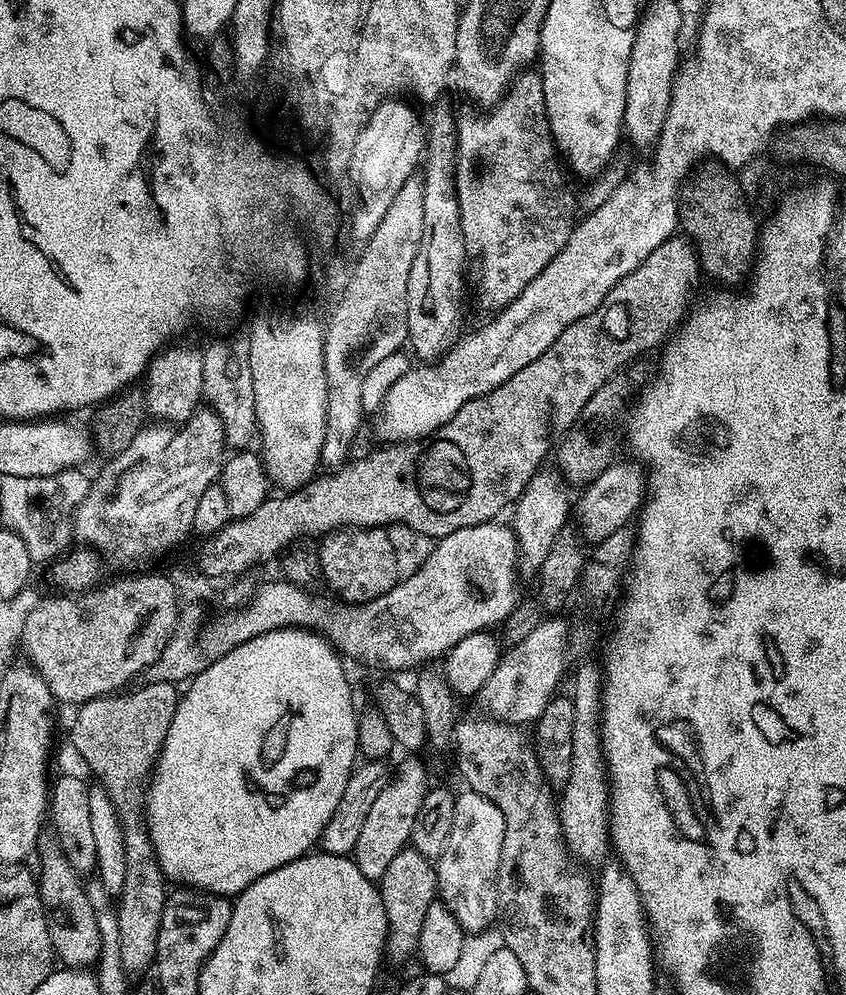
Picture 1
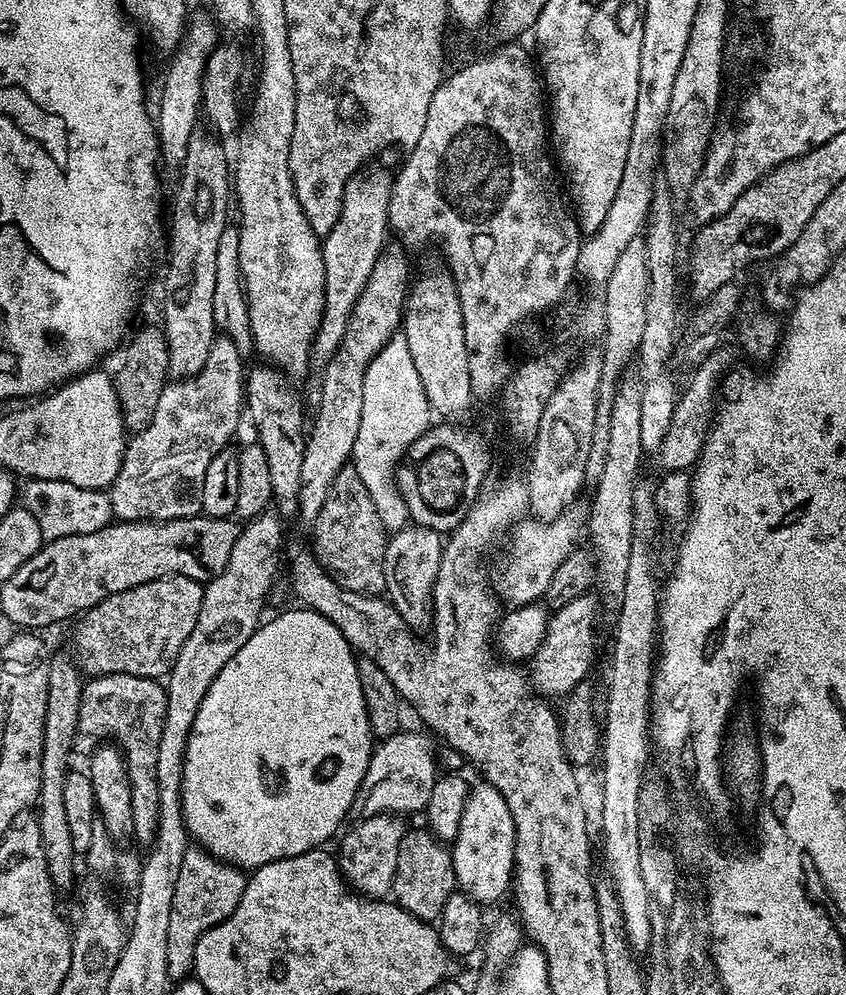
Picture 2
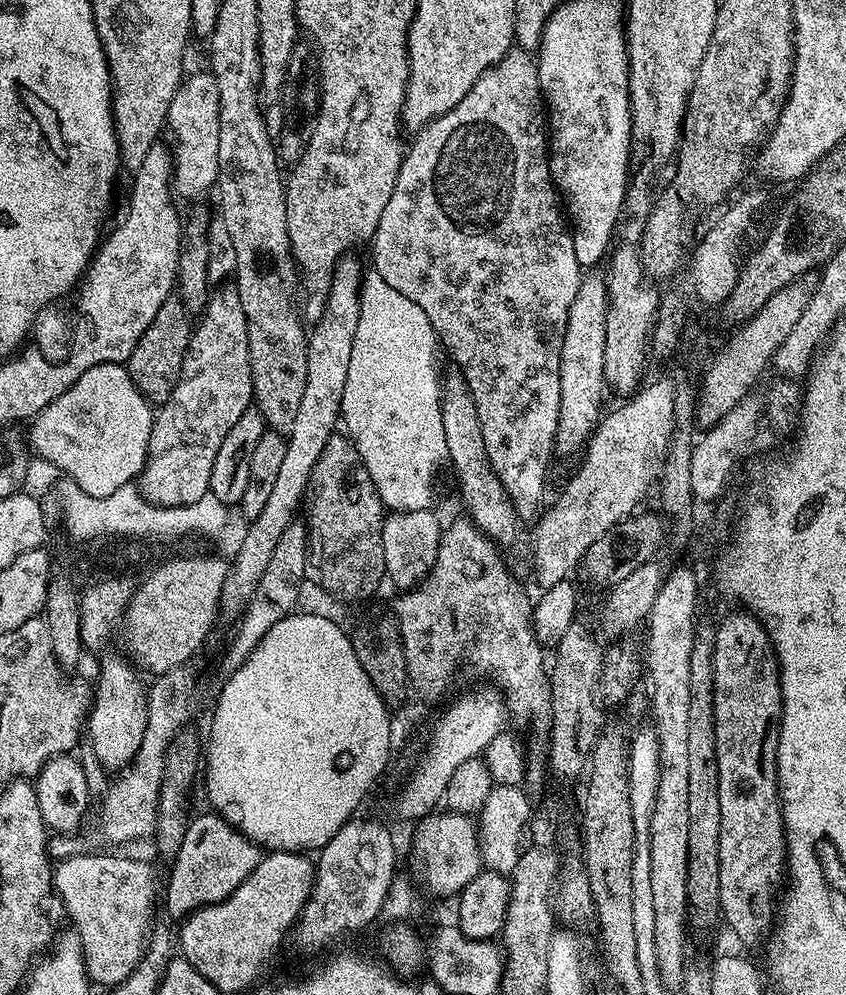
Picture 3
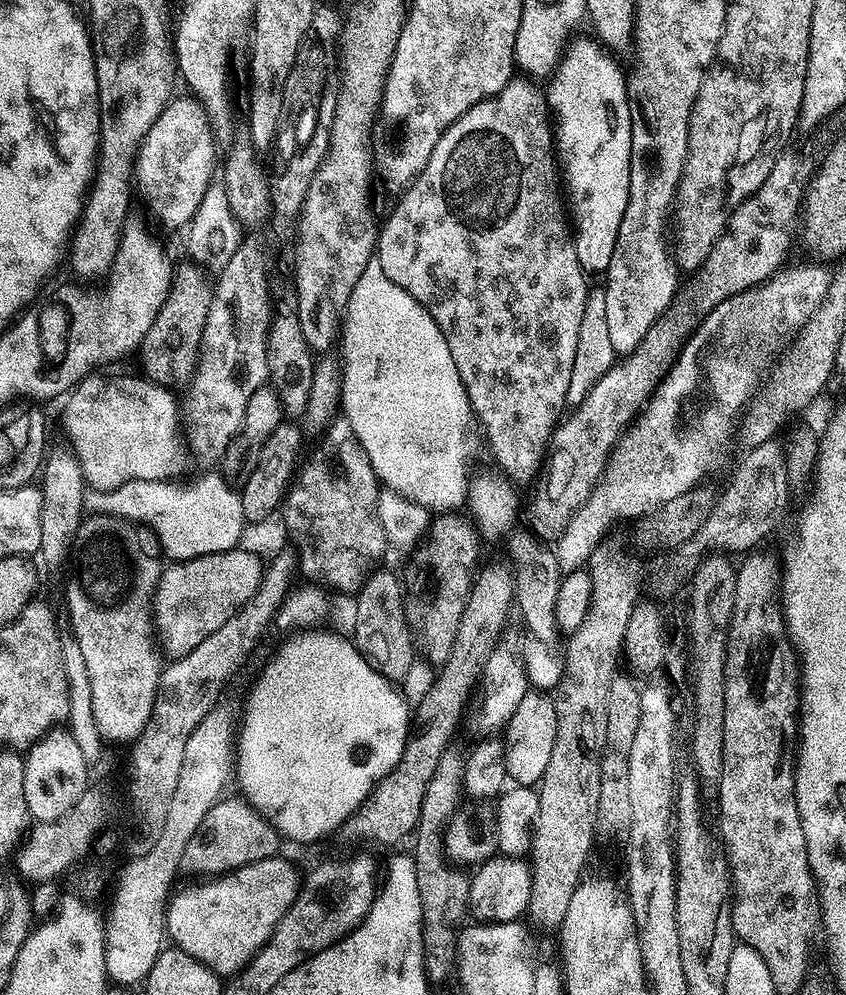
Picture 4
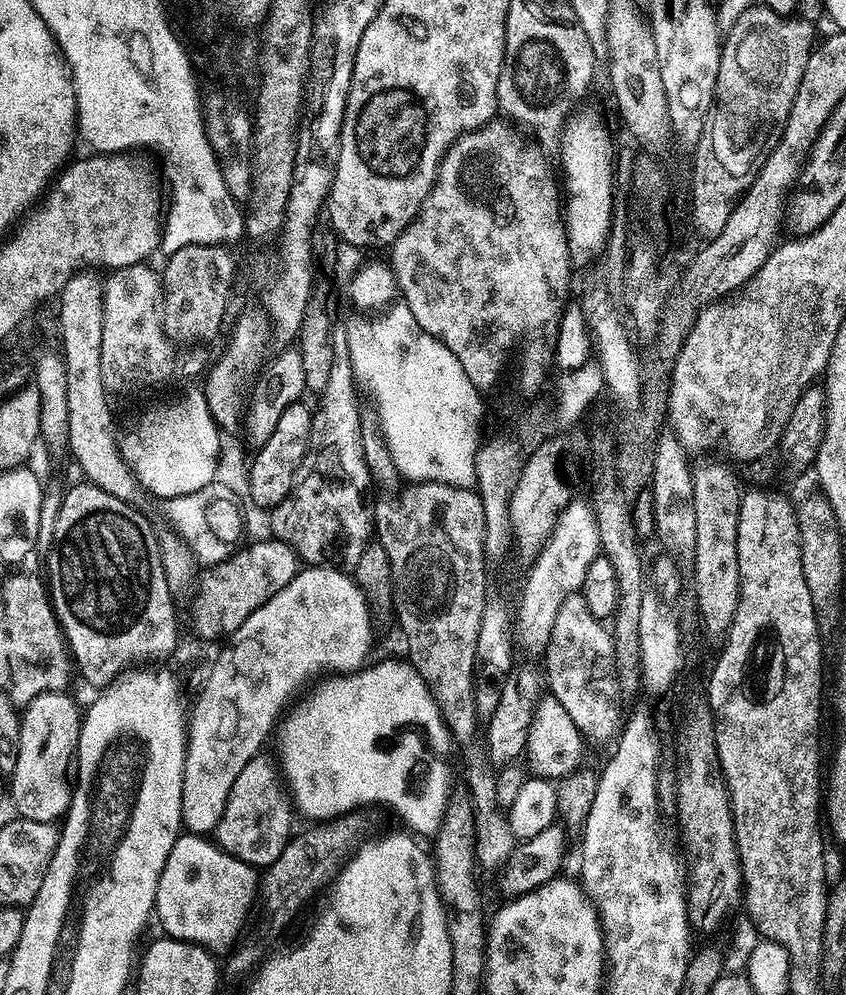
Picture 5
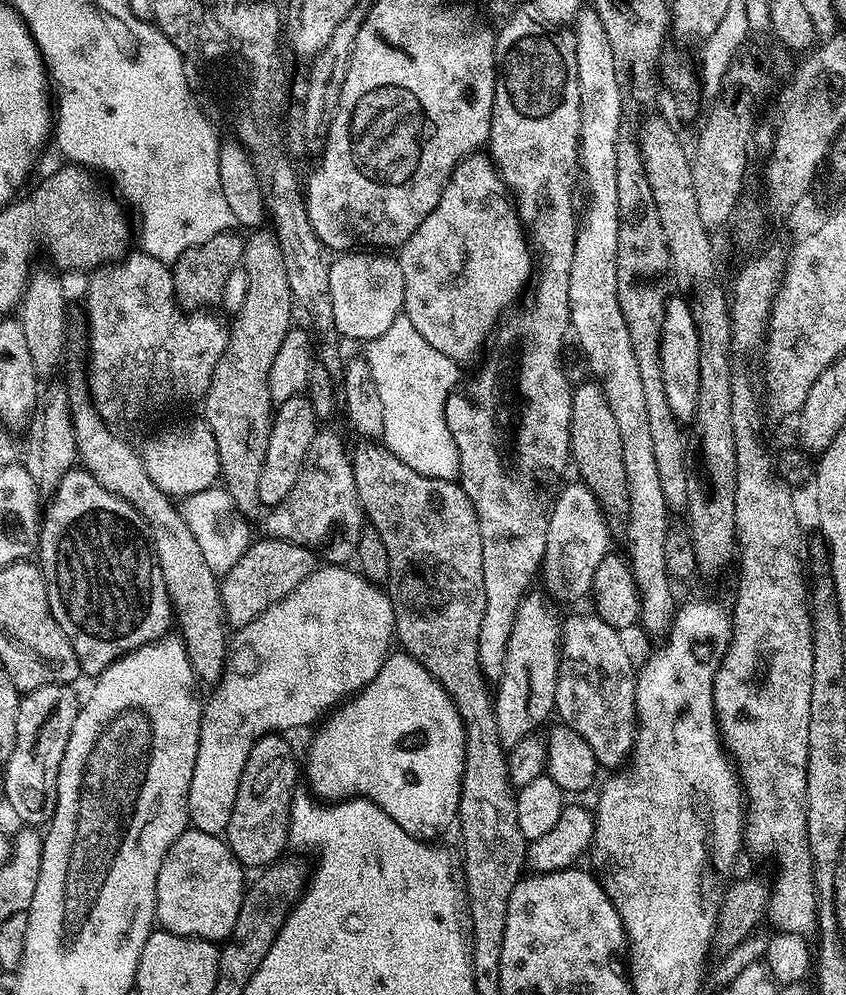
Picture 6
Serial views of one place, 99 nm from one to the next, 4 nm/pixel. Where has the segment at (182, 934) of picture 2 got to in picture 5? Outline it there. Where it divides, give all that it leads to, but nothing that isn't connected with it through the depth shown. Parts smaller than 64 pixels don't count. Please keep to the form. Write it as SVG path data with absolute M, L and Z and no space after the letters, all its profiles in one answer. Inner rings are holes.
M258 755L242 766L242 774L234 778L234 786L230 786L230 798L214 829L214 843L222 851L239 860L254 862L260 870L267 868L274 858L278 858L278 854L282 854L294 832L293 805L278 779L277 765L271 764L266 756Z

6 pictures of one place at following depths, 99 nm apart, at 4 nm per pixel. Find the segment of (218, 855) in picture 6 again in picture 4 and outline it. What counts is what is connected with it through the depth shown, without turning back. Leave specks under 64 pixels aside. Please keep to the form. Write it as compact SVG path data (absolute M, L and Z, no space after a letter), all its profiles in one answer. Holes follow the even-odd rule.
M277 854L232 872L201 879L201 884L188 884L181 892L173 891L168 901L167 939L221 978L241 972L268 941L300 890L301 881L298 876L296 880L295 870L282 857Z

